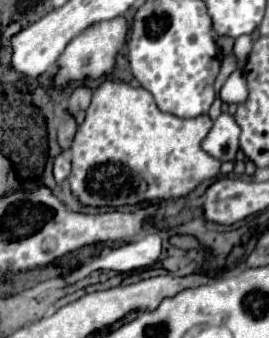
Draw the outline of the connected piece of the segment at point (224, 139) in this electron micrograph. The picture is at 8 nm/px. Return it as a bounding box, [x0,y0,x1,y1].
[201,112,239,162]

